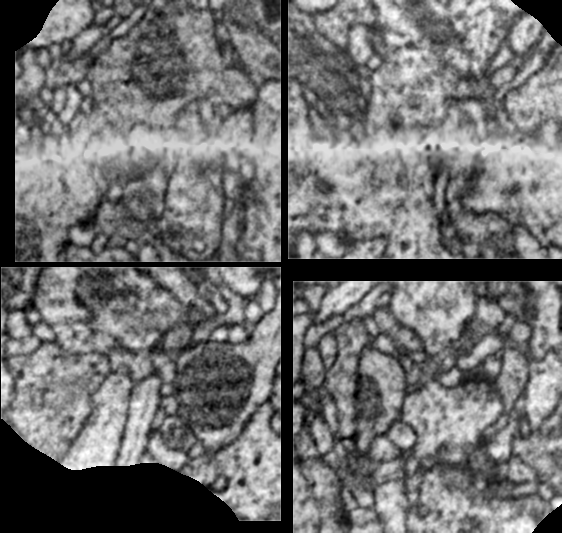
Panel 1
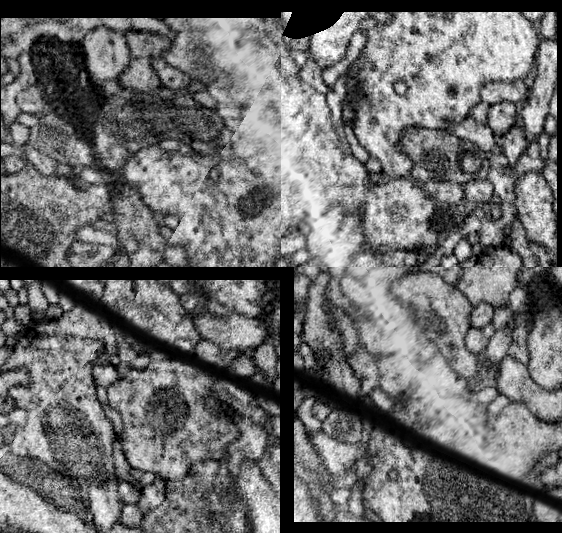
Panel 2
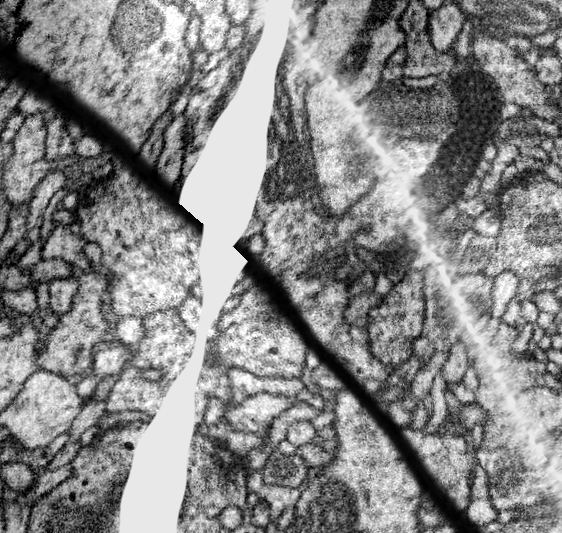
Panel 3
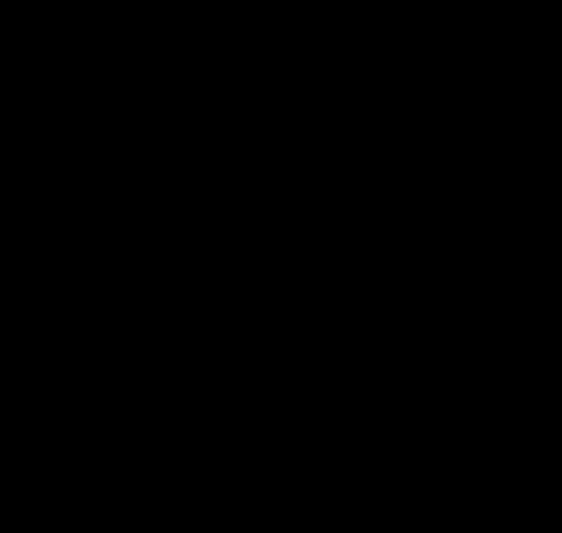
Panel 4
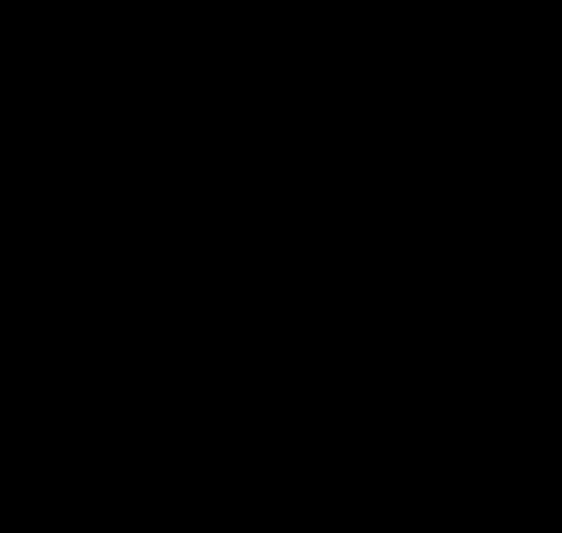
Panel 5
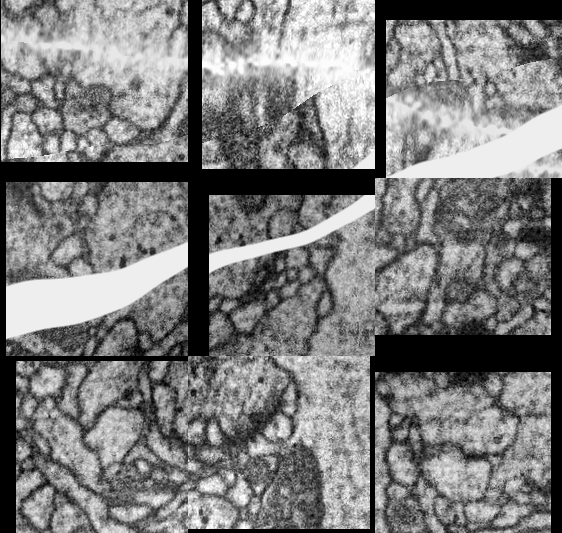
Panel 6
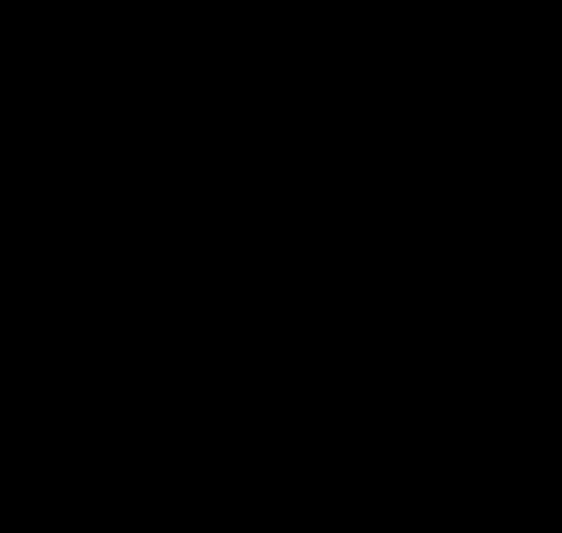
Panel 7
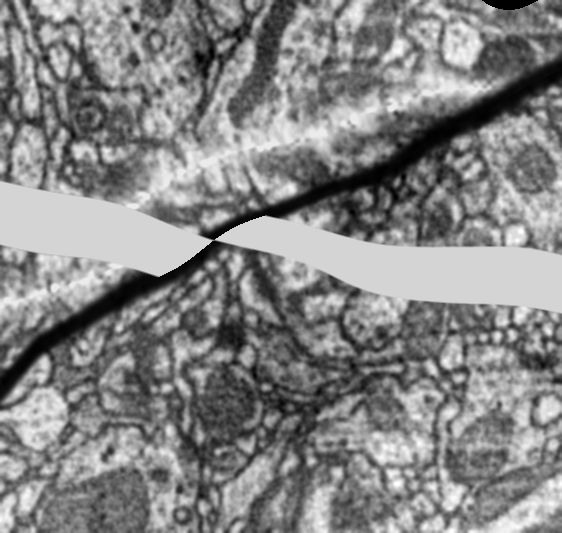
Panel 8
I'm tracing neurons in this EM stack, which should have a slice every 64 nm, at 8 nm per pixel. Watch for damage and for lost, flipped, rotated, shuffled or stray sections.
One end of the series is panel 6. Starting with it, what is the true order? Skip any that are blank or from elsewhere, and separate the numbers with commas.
6, 3, 8, 2, 1

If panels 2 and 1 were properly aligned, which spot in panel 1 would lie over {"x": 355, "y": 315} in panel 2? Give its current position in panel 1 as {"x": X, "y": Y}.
{"x": 312, "y": 367}

